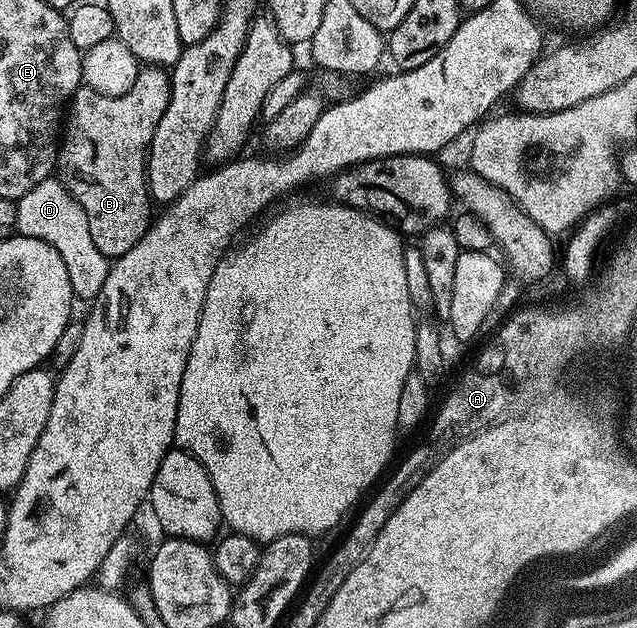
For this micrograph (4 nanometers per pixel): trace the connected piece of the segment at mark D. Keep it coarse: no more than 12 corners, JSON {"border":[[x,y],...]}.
{"border":[[64,183],[16,203],[16,231],[50,243],[74,295],[96,299],[111,264]]}

